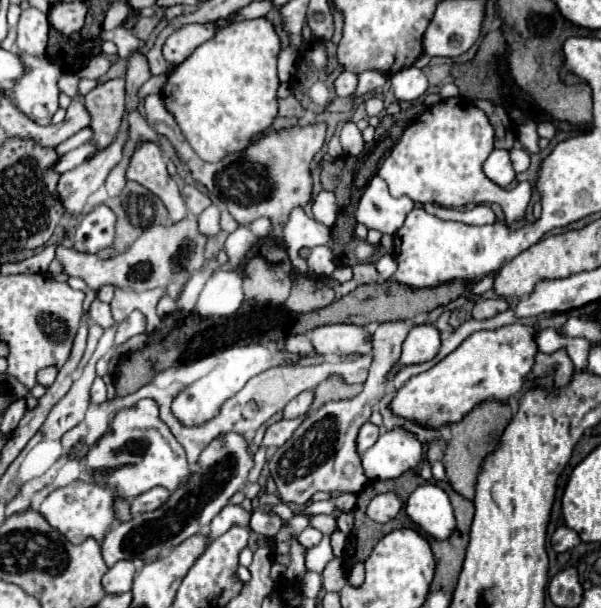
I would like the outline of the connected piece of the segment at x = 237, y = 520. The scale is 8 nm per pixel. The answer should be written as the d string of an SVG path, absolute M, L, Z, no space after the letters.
M228 504L212 522L210 522L210 540L218 538L220 534L228 532L232 526L250 526L250 518L252 518L252 512L246 512L242 506L234 506L234 504Z

